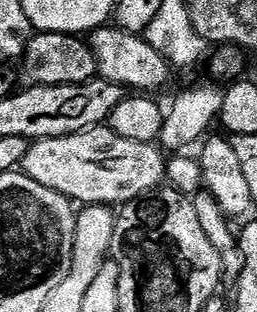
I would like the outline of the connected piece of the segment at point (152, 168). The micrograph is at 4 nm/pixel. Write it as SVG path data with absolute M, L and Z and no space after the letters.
M99 126L71 136L33 141L20 171L32 182L40 182L40 186L48 186L48 190L56 190L79 205L125 206L153 193L150 191L166 180L167 163L167 157L154 144L132 142L120 138L109 126Z

